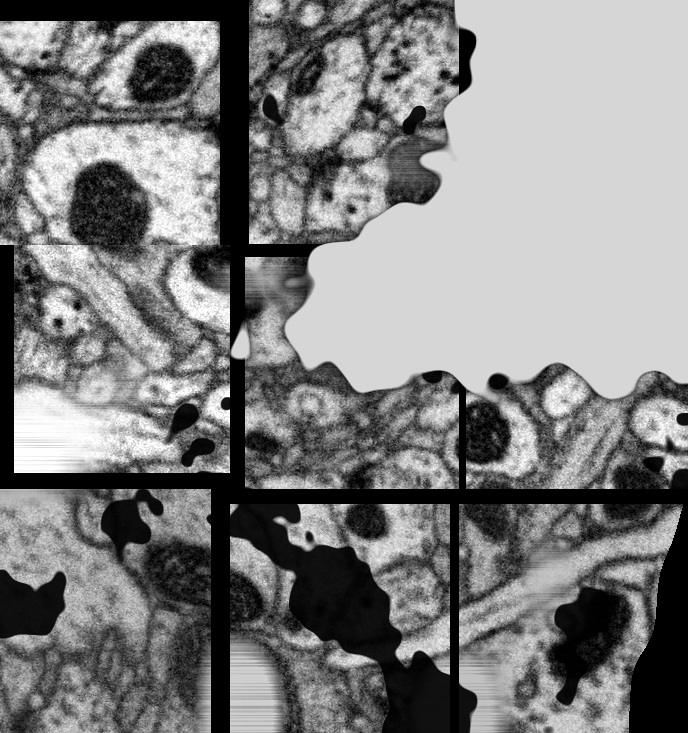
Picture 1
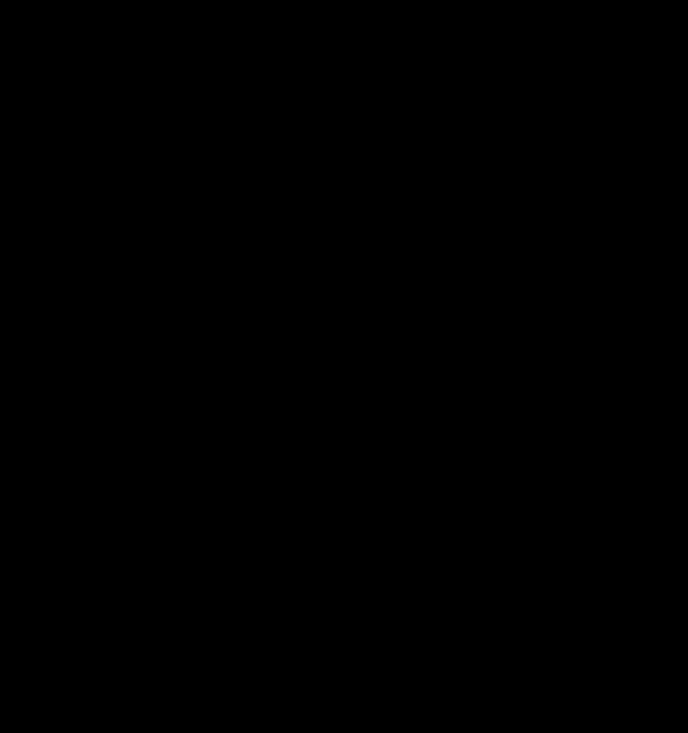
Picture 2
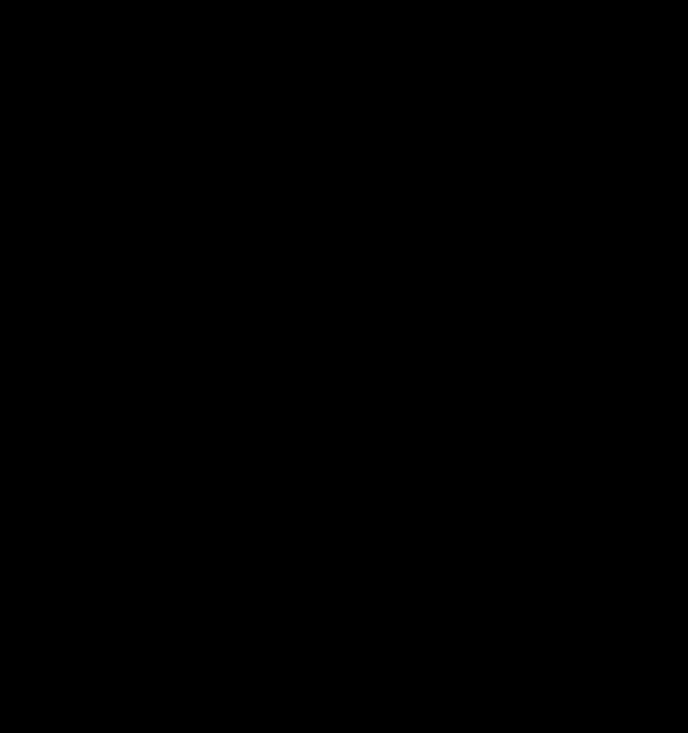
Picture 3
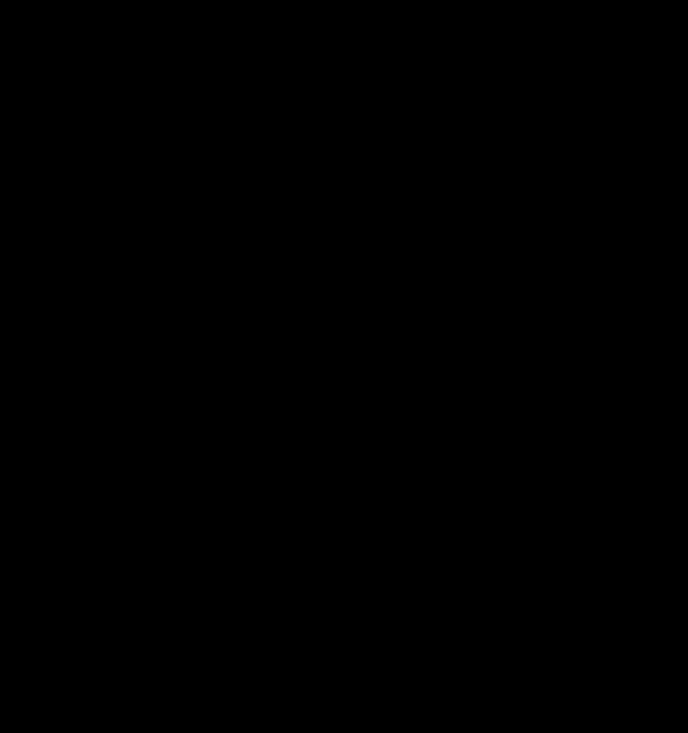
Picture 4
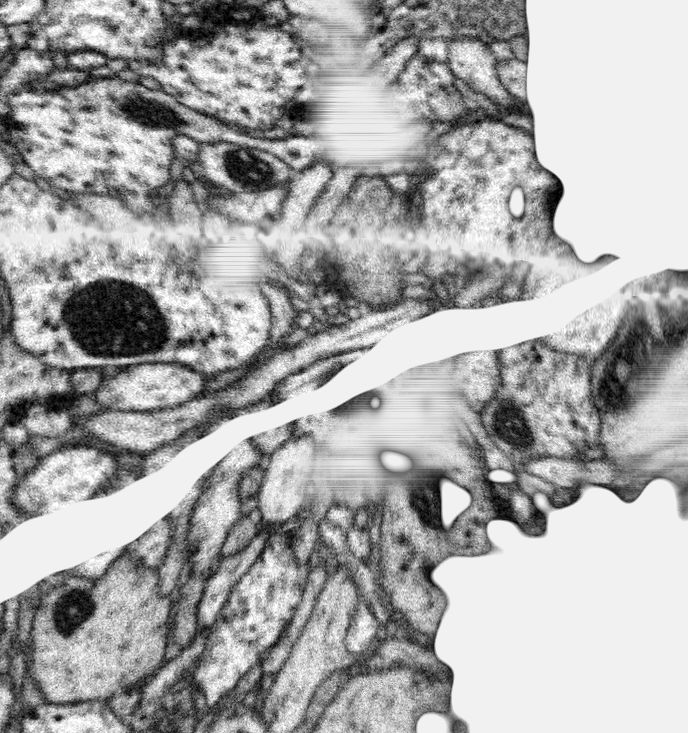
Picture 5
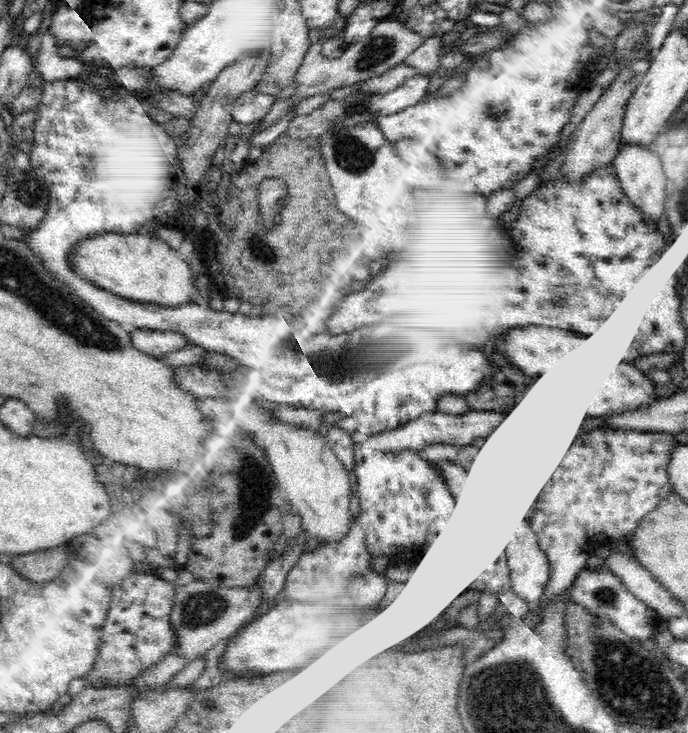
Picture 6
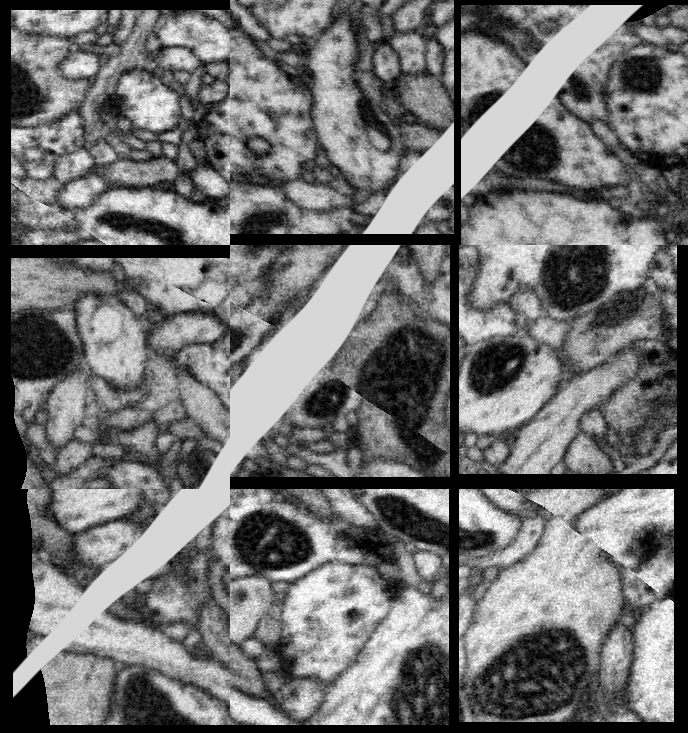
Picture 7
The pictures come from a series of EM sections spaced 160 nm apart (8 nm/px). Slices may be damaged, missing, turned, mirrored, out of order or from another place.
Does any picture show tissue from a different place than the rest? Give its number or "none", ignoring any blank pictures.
none

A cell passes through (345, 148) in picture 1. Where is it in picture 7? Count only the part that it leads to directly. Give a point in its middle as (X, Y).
(306, 197)

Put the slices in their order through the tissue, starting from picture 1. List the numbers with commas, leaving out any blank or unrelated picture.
1, 7, 6, 5

